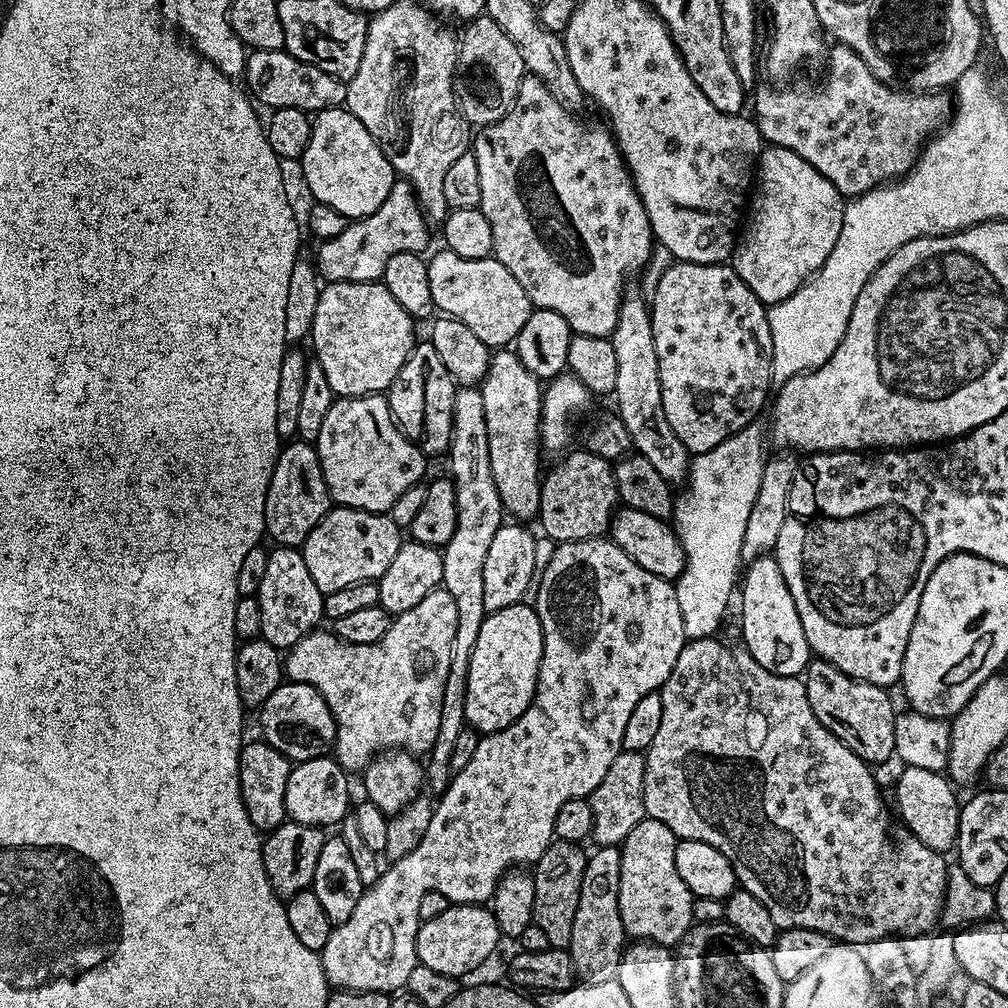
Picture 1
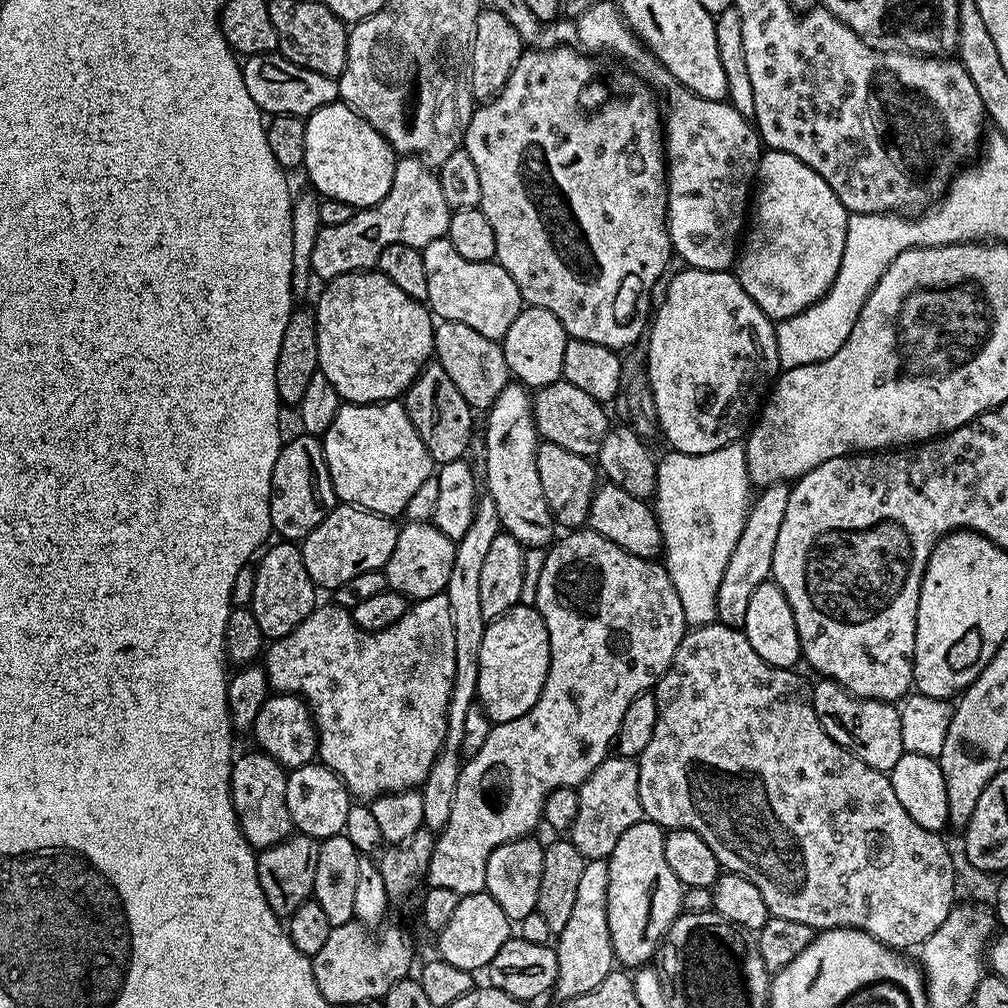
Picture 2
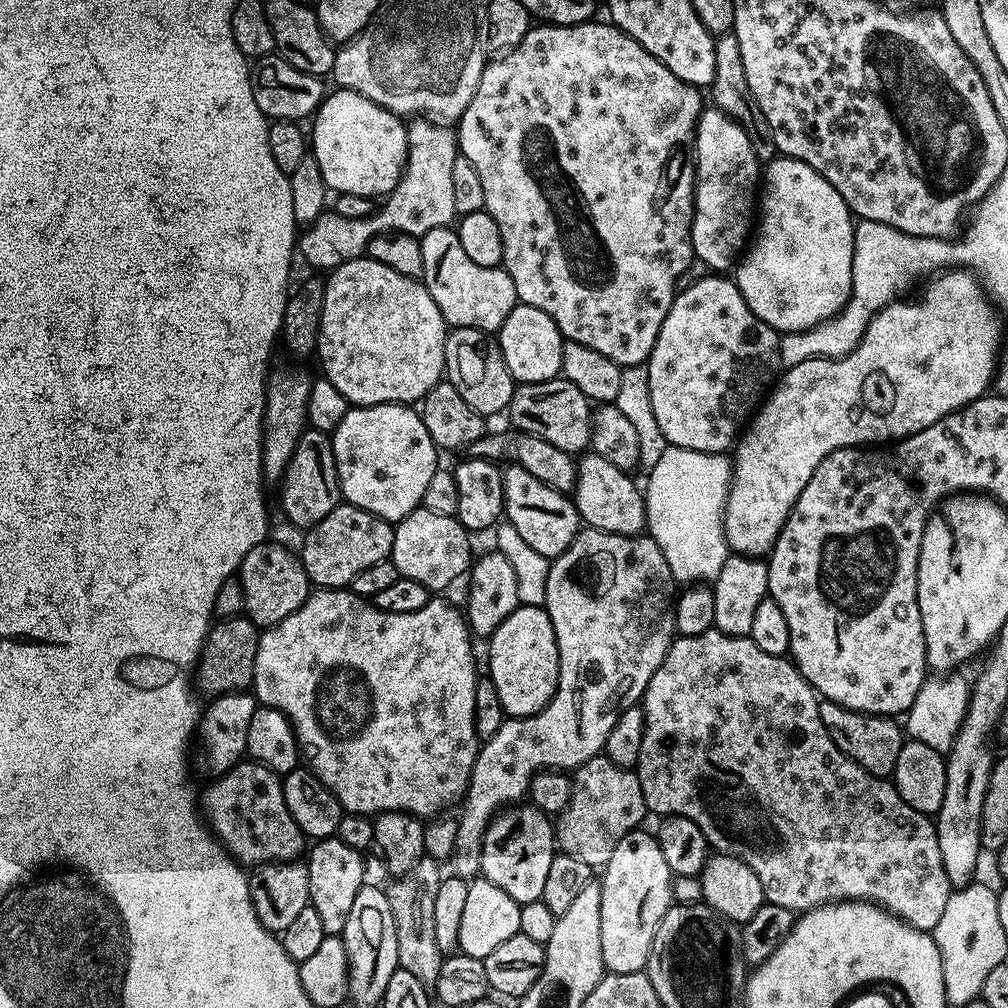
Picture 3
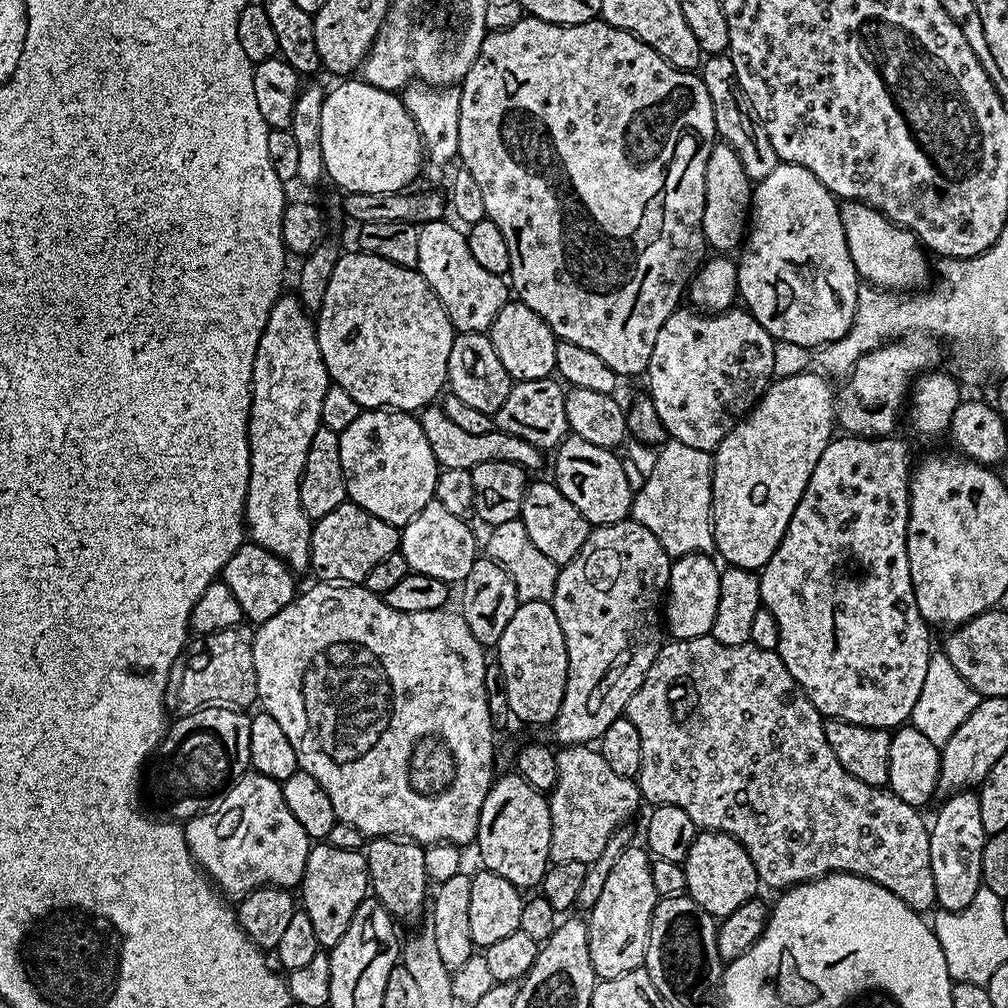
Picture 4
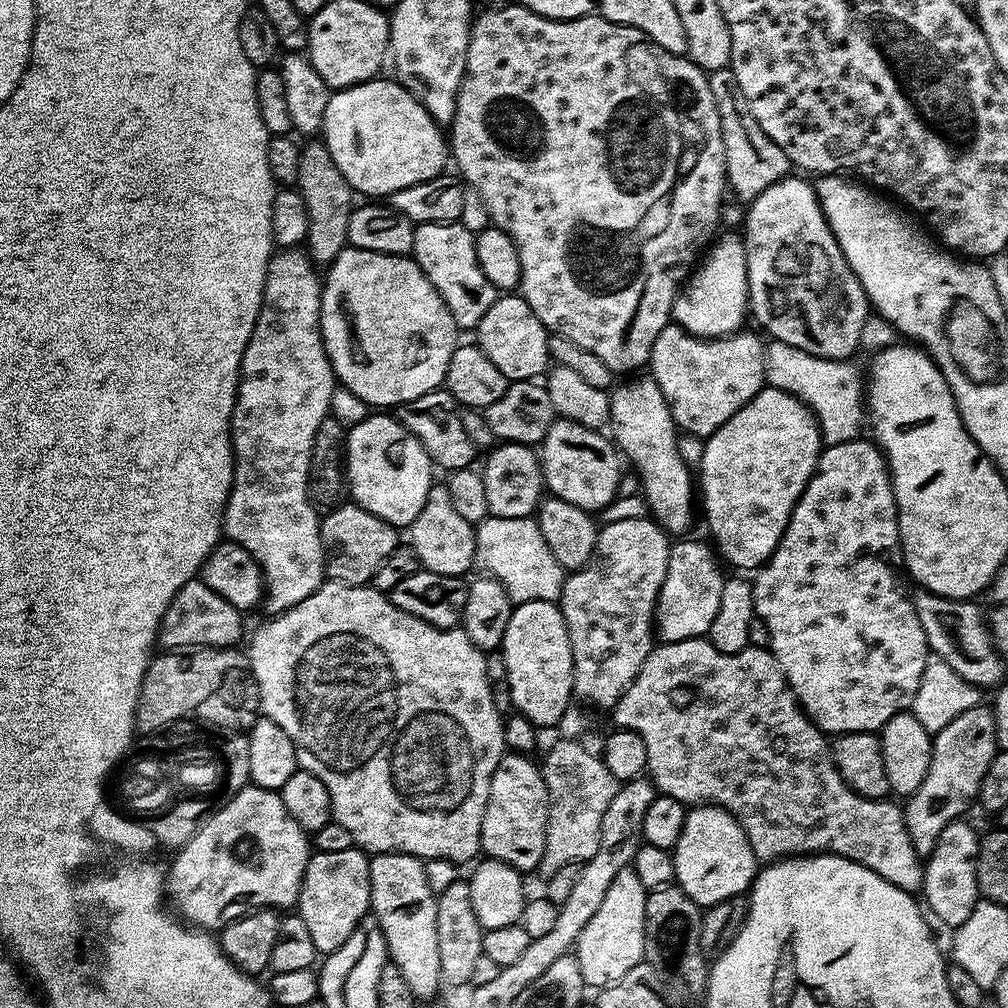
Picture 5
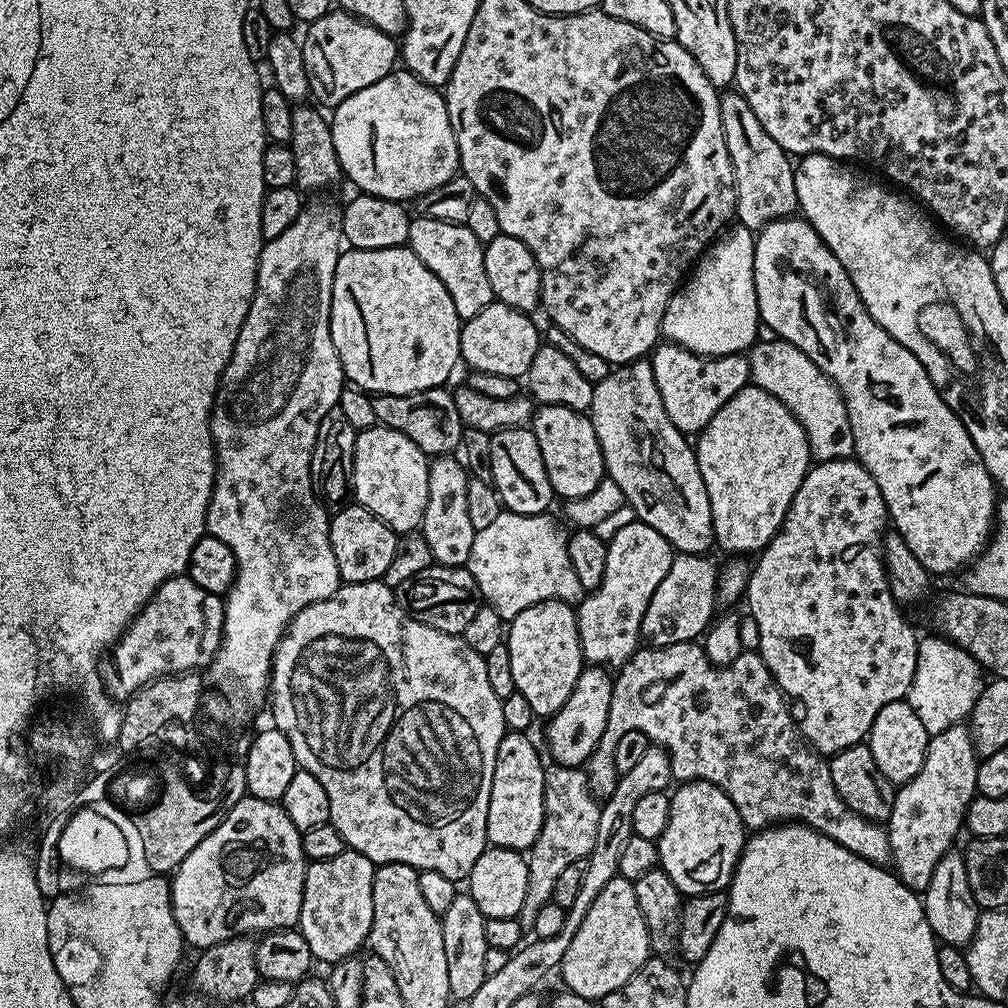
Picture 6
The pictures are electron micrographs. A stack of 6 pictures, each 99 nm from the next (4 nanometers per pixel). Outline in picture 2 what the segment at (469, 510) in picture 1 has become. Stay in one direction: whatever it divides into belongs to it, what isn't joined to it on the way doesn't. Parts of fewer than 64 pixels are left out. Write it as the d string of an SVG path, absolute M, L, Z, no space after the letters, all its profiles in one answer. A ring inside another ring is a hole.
M487 494L481 495L476 502L474 522L470 522L470 530L466 530L466 534L456 541L454 566L450 566L450 582L446 595L450 602L450 614L454 622L454 686L450 694L448 729L444 745L440 747L440 753L434 760L434 766L430 768L430 774L426 776L419 789L422 794L424 827L429 828L433 834L440 833L446 826L446 822L450 822L450 806L454 806L454 790L458 786L462 767L460 755L462 725L466 722L466 710L470 710L470 706L477 703L478 654L482 654L482 638L486 627L480 597L480 575L482 575L482 565L486 554L490 550L494 538L498 538L501 531L498 506L494 506L494 502Z

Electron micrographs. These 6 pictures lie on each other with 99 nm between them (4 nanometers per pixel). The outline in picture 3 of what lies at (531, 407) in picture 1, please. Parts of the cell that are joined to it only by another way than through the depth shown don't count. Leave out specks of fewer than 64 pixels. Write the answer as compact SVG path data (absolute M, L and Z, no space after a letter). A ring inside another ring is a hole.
M509 463L503 473L504 516L507 523L512 524L518 530L519 537L538 554L547 558L561 556L582 530L582 521L575 503L565 493L538 482L538 478L534 478L534 474L530 474L530 470L521 464Z

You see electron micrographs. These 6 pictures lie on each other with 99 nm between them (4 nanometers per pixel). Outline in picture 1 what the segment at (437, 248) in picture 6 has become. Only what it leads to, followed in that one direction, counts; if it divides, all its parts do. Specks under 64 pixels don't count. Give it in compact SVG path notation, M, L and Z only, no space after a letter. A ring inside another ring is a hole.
M439 251L428 260L430 294L434 298L435 311L470 326L488 348L500 350L511 345L534 310L526 290L518 286L518 278L492 256L462 258L462 254Z

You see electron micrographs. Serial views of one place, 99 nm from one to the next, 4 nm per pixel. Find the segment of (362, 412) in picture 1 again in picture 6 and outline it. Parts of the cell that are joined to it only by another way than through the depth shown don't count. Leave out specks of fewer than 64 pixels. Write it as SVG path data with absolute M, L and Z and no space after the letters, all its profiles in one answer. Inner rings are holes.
M375 426L357 431L352 483L355 503L382 518L398 534L417 531L426 514L429 463L429 457L398 430Z

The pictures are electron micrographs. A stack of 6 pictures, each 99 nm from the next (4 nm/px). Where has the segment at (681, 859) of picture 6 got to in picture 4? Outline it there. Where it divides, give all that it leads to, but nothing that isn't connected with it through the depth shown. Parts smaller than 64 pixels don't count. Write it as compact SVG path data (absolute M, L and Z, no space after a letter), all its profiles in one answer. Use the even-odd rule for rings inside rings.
M697 831L694 846L690 854L686 854L683 865L688 886L686 895L711 916L723 918L734 914L734 910L757 895L760 876L750 854L746 854L733 836L724 832Z

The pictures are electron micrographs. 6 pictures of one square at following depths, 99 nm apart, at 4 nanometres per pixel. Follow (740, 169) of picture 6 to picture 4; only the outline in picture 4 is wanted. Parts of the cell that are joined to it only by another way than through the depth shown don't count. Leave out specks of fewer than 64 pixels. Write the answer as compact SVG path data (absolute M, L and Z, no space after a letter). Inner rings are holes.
M726 54L708 56L702 64L702 79L710 94L710 102L714 106L714 122L717 137L728 144L738 154L746 174L754 182L759 182L770 174L777 166L776 151L770 146L770 138L766 138L766 130L762 122L754 114L754 106L750 106L750 98L746 98L746 90L738 82L738 73L734 70L734 62Z

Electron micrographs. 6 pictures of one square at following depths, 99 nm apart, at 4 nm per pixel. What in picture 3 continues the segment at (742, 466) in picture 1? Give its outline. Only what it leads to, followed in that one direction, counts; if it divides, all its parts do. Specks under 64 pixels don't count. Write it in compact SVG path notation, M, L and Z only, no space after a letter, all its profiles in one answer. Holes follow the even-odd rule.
M671 446L665 449L648 476L648 485L642 488L647 535L662 550L666 566L670 566L672 571L673 581L680 583L681 580L684 586L715 581L730 554L724 537L724 503L732 483L731 459L724 452L699 452Z

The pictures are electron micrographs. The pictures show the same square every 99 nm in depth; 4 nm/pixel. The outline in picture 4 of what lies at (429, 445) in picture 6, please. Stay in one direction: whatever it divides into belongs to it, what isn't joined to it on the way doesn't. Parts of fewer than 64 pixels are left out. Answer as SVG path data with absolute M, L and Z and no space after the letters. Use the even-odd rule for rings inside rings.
M433 402L426 408L419 409L418 419L426 434L426 442L430 442L430 450L434 450L434 458L441 468L471 469L482 462L514 462L525 470L533 470L540 464L541 449L530 446L523 438L514 438L514 434L497 432L486 434L470 434L461 430L450 418L446 418L443 407Z

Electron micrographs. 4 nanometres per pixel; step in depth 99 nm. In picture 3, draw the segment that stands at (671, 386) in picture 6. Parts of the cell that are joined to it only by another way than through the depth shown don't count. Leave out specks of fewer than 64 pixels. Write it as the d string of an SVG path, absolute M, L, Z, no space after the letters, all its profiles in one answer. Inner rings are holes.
M724 274L704 275L708 276L694 281L689 288L681 287L672 298L670 310L646 361L648 400L652 403L652 416L671 447L724 452L733 447L734 441L765 399L781 367L780 342L776 329L762 322L762 318L750 310L735 279Z

